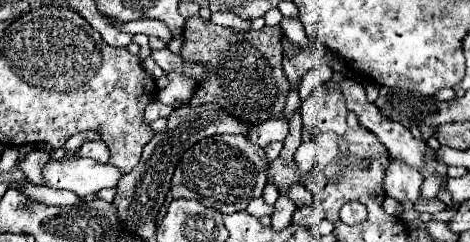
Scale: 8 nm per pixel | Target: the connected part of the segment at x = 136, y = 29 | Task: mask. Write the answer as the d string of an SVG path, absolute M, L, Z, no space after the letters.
M136 19L136 21L128 21L128 23L111 20L111 23L114 26L117 25L120 31L126 31L126 33L130 33L130 35L134 35L134 33L144 33L144 35L160 37L160 39L164 39L166 43L172 41L170 29L168 29L162 21L156 21L156 19Z

